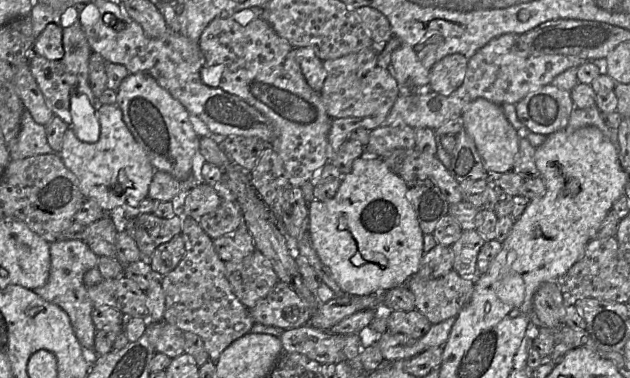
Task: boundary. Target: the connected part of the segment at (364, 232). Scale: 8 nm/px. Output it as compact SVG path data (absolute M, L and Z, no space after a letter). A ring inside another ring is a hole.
M366 152L353 161L351 171L342 175L341 180L341 185L332 199L327 201L312 200L308 203L308 233L320 261L329 269L334 281L349 295L368 296L372 293L386 293L393 288L406 284L409 278L419 272L424 255L424 233L420 228L415 210L407 197L408 188L406 183L380 157L369 157L369 153Z

